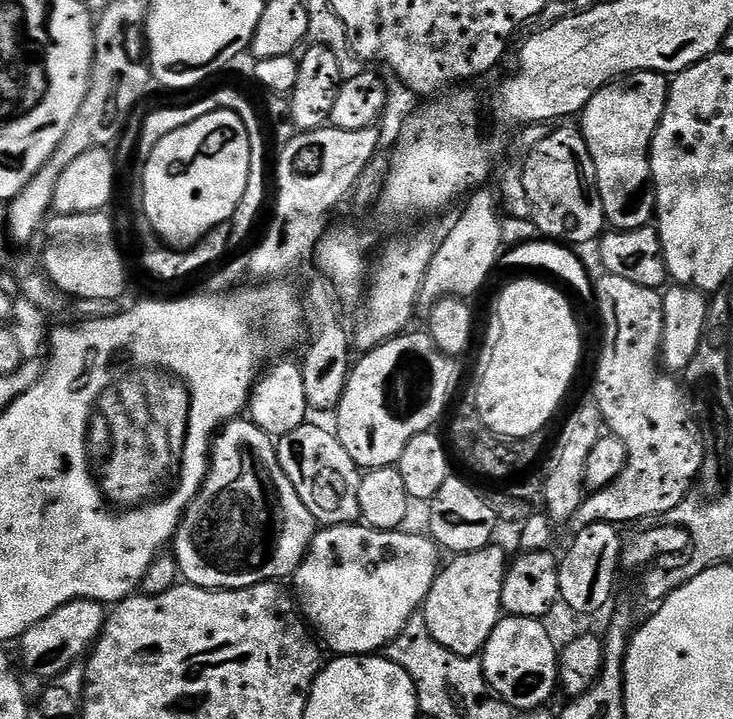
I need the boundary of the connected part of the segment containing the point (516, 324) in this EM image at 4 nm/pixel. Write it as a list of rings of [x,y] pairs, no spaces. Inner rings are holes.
[[[516,280],[506,285],[496,304],[496,320],[500,323],[500,333],[476,384],[476,412],[494,434],[526,438],[535,432],[544,432],[576,376],[576,367],[580,364],[580,324],[567,298],[540,280]]]

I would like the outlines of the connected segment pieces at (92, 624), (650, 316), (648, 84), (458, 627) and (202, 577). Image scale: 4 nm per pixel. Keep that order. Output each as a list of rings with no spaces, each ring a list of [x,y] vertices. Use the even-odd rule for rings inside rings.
[[[71,600],[69,604],[62,605],[58,610],[54,610],[54,614],[42,618],[42,622],[30,626],[20,637],[18,647],[25,666],[34,675],[45,678],[62,674],[100,639],[105,619],[106,608],[99,600]]]
[[[601,275],[596,284],[596,304],[600,307],[600,320],[604,323],[604,349],[600,352],[600,365],[596,368],[596,397],[594,403],[603,427],[618,437],[626,450],[626,466],[610,486],[597,488],[585,495],[582,506],[570,521],[579,530],[591,524],[632,524],[635,520],[648,520],[651,516],[664,518],[693,491],[696,475],[704,466],[704,442],[690,419],[690,409],[683,387],[676,384],[667,371],[662,370],[660,343],[662,342],[663,295],[657,289],[637,286],[626,278]]]
[[[634,72],[623,78],[617,79],[611,84],[607,84],[605,88],[600,88],[594,94],[594,98],[590,98],[590,102],[585,106],[582,115],[579,117],[578,123],[579,131],[584,133],[584,141],[590,150],[590,158],[596,167],[596,181],[598,182],[598,190],[602,198],[602,210],[604,211],[604,219],[609,229],[617,232],[629,232],[635,228],[647,228],[650,221],[653,219],[656,210],[656,189],[649,186],[652,178],[652,139],[656,133],[656,127],[660,124],[660,119],[664,113],[664,107],[668,101],[668,85],[670,83],[669,77],[662,72]]]
[[[489,546],[482,550],[474,550],[473,552],[462,552],[451,557],[452,561],[448,565],[441,567],[436,574],[436,581],[430,586],[430,594],[424,599],[422,605],[422,613],[426,620],[426,626],[429,627],[430,634],[433,636],[434,642],[441,643],[446,650],[460,656],[476,656],[483,653],[484,644],[490,638],[490,634],[494,630],[494,626],[502,619],[502,586],[504,585],[504,573],[510,563],[509,557],[504,557],[504,552],[497,546]]]
[[[237,418],[223,425],[219,429],[218,435],[213,439],[208,476],[202,482],[198,494],[192,499],[188,509],[184,511],[184,516],[180,519],[180,525],[176,528],[176,535],[174,537],[174,548],[176,544],[176,549],[174,549],[174,555],[180,567],[181,577],[189,584],[213,590],[249,588],[255,584],[283,581],[283,576],[291,577],[298,565],[304,560],[308,547],[312,545],[312,537],[316,535],[317,531],[318,525],[316,520],[306,510],[306,506],[302,506],[302,498],[298,498],[298,490],[294,490],[294,486],[290,486],[290,478],[286,478],[286,474],[278,462],[278,454],[276,453],[273,437],[267,436],[257,424],[252,423],[251,419]]]

